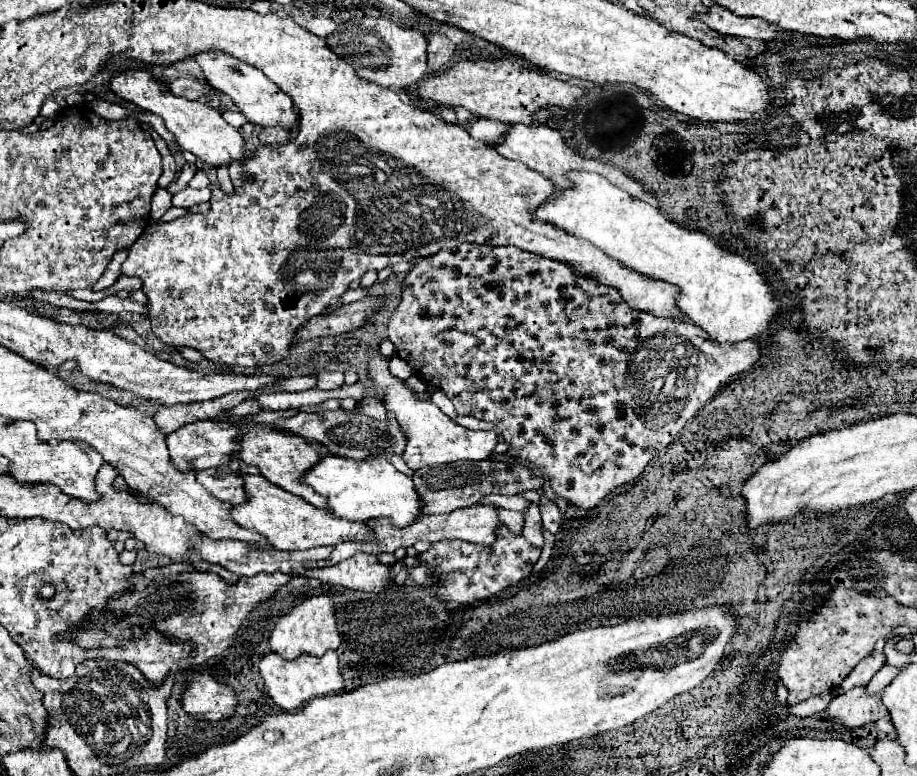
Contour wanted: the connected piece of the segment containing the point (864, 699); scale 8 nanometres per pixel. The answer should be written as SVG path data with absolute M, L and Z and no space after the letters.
M855 687L843 695L837 695L827 705L825 715L829 719L835 719L837 723L853 729L853 727L873 723L879 717L885 717L887 709L883 707L883 703L879 703L879 695L869 697L865 693L865 687Z

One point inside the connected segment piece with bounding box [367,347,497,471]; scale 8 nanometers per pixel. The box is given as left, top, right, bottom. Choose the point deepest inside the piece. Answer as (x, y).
(432, 437)

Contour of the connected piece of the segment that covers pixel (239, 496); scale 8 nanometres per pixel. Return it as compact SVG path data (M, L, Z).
M225 465L217 469L199 471L197 481L219 501L237 505L237 503L243 503L245 499L243 483L239 483L239 479L235 479L235 475L231 475L231 471L227 471Z

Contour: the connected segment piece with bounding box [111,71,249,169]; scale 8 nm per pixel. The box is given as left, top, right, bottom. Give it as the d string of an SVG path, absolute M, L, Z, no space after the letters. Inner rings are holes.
M127 71L123 75L113 77L111 91L115 91L119 97L139 105L141 109L163 117L167 129L175 135L179 147L183 151L193 153L197 159L201 159L211 169L229 167L233 161L237 161L241 167L247 165L249 157L245 155L247 145L245 145L243 135L235 127L231 127L215 107L201 103L201 101L187 101L183 97L169 95L167 85L153 79L151 73L147 73L147 71Z

